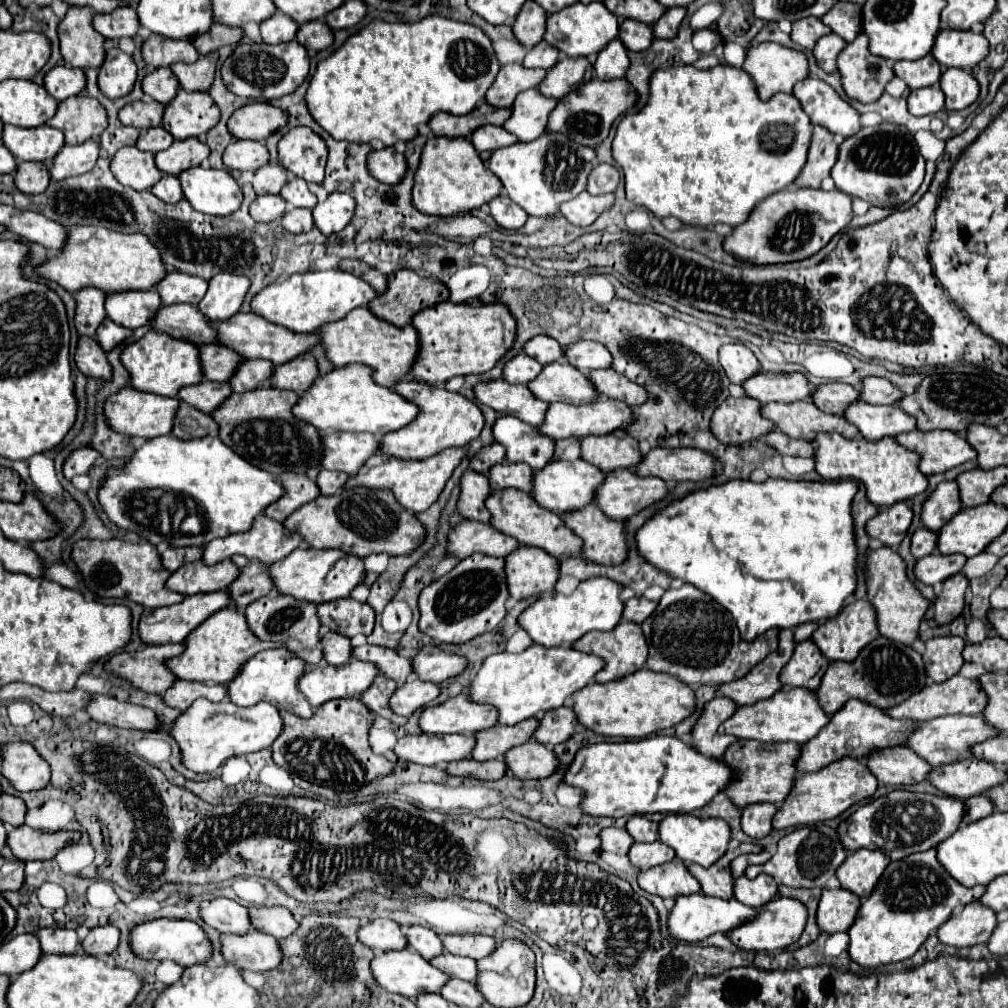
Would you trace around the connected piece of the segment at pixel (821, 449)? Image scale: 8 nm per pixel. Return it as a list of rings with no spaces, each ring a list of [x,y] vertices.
[[[837,432],[819,434],[815,440],[815,470],[825,480],[855,480],[861,482],[867,490],[867,498],[881,506],[889,508],[895,502],[909,500],[927,490],[929,480],[923,472],[919,472],[921,456],[903,448],[895,438],[883,438],[881,442],[869,442],[865,438],[843,438]]]

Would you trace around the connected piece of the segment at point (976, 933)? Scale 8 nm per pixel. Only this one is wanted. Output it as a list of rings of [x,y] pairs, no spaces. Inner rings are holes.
[[[973,902],[961,910],[955,910],[953,918],[937,930],[937,936],[949,946],[975,946],[987,942],[995,926],[995,912],[981,902]]]

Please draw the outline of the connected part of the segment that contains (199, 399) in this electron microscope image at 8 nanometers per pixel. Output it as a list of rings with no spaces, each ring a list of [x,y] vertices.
[[[201,382],[199,386],[187,386],[185,390],[181,390],[181,394],[177,398],[181,398],[183,402],[199,408],[201,412],[215,412],[229,396],[233,394],[231,384],[227,382]]]

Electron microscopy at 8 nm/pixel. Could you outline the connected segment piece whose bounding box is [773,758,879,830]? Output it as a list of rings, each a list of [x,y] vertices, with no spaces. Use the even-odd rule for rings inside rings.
[[[841,758],[841,762],[833,762],[833,766],[827,766],[825,770],[817,770],[813,774],[801,774],[797,776],[795,788],[791,790],[789,798],[785,800],[783,808],[773,818],[773,828],[789,828],[789,826],[805,826],[815,822],[825,822],[831,818],[837,818],[853,804],[871,798],[877,790],[879,782],[867,768],[863,760],[853,758]]]

